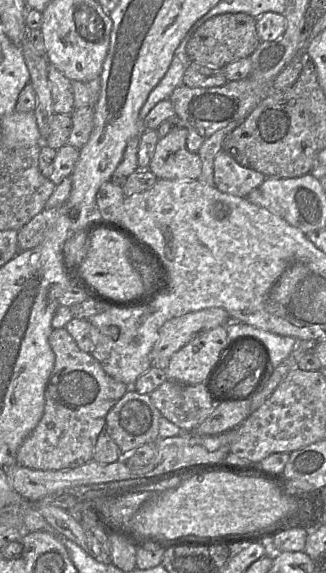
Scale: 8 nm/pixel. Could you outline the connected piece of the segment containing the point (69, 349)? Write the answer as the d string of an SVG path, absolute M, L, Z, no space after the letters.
M65 327L53 329L48 341L55 354L55 363L45 389L44 412L37 426L20 445L16 460L20 466L36 470L71 469L92 460L95 444L105 427L108 412L130 387L109 376L90 353L77 346Z

